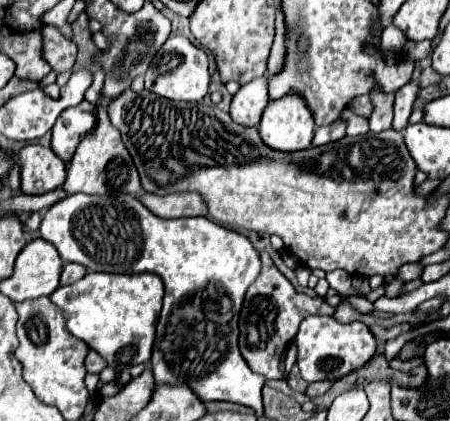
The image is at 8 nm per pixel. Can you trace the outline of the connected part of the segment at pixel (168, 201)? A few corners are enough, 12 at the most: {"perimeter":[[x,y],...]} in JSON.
{"perimeter":[[143,194],[159,218],[207,216],[201,194]]}

